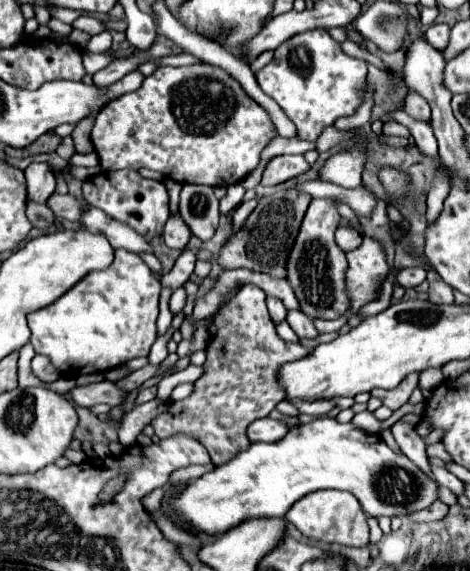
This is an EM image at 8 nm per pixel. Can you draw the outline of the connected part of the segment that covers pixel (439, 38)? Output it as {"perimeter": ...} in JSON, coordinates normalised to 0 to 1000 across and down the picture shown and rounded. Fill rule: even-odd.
{"perimeter":[[[936,39],[936,42],[919,42],[911,53],[906,53],[906,70],[932,84],[932,88],[945,88],[953,81],[953,67],[957,67],[957,46],[949,39]]]}

